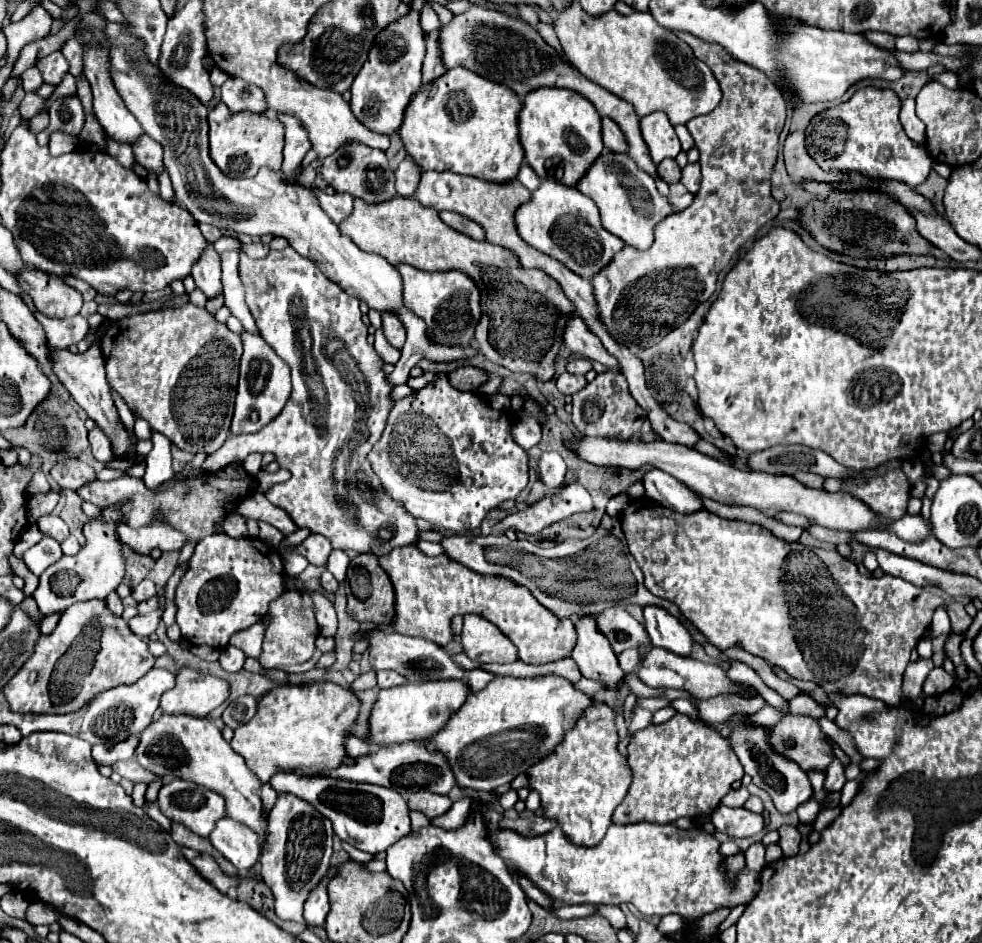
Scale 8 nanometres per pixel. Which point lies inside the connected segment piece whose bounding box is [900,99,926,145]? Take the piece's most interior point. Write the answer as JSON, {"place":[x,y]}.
{"place":[914,129]}

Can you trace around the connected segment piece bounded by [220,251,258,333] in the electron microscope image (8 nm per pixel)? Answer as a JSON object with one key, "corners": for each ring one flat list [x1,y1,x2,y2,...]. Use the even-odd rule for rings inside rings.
{"corners":[[224,251,220,255,222,261,222,283,224,283,224,305,230,309,230,313,240,319,244,329,258,333,254,319,248,311,248,305,244,301,244,289,238,277,238,253,236,251]]}

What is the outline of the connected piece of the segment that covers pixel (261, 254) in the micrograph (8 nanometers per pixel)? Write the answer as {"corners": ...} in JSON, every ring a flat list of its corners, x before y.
{"corners":[[237,235,232,236,235,239,237,239,243,251,251,258,253,259,260,259,264,258,270,251,270,247,268,244,263,244,263,243,251,243,251,244,245,244,243,243]]}

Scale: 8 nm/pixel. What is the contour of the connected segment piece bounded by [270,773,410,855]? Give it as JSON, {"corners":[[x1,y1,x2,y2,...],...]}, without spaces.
{"corners":[[276,773,270,779,270,785,278,793,290,793,314,805,318,813,322,813,324,817,332,821,334,833,342,841,354,845,360,851,368,851,376,855,380,851,386,851,400,837,410,833,408,805,404,797,396,793,394,789,368,785,368,783,326,779,326,777,306,777,306,775,296,775,296,773]]}

